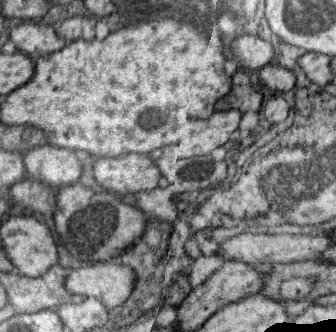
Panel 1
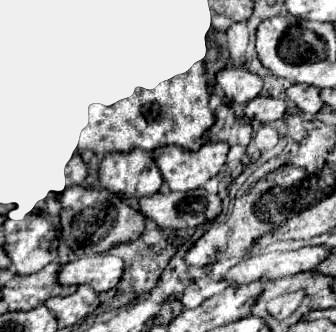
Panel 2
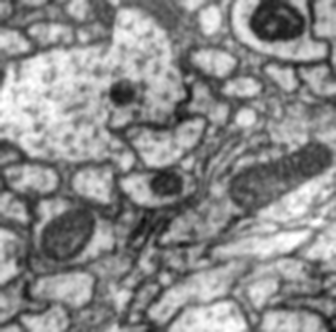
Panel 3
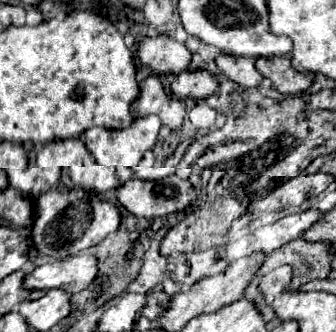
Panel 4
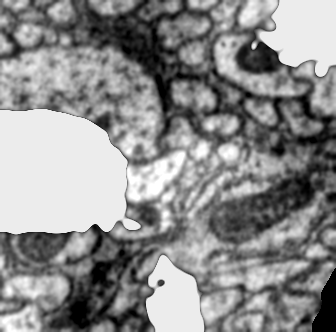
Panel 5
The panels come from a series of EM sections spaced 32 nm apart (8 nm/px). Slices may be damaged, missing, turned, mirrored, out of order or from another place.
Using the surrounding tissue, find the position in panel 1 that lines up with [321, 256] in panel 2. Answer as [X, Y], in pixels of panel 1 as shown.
[334, 240]

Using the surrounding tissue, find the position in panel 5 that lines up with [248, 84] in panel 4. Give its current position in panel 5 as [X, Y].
[270, 124]

